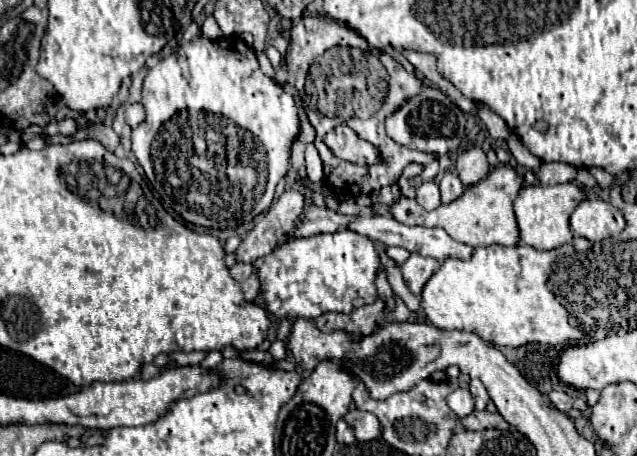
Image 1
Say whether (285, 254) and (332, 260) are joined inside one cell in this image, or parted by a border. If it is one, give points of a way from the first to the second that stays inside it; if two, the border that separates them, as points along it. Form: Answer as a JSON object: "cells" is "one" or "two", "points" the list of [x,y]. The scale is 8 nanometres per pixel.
{"cells":"one","points":[[299,252],[327,264]]}

